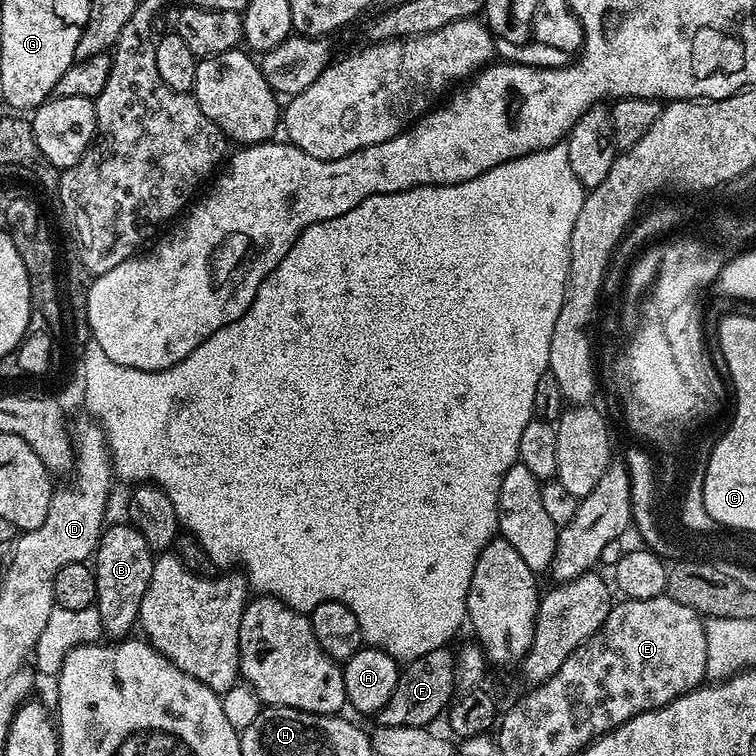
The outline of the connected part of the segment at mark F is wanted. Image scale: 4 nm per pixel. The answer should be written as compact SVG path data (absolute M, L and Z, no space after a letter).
M448 646L430 650L430 654L422 654L422 658L407 661L398 678L398 686L394 686L394 694L390 694L390 702L386 702L386 706L382 706L378 713L379 723L386 726L427 728L430 722L445 715L457 688L456 652Z

